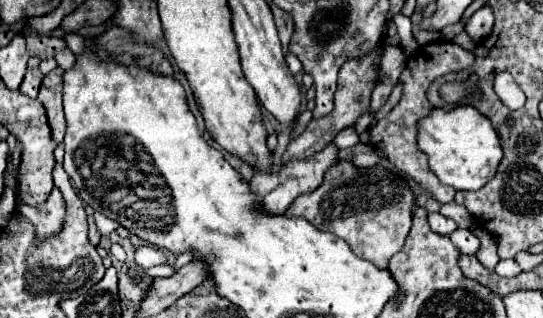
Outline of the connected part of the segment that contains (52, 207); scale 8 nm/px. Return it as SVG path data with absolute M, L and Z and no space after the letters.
M54 188L48 196L48 200L40 206L20 206L18 208L36 228L36 242L42 242L46 238L58 236L64 226L64 216L66 216L66 202L64 196L58 188Z

